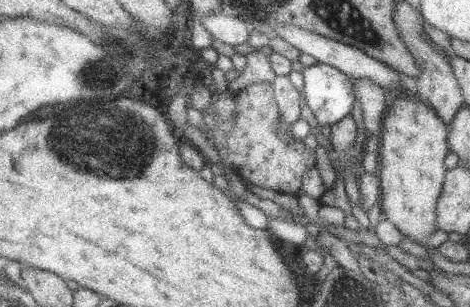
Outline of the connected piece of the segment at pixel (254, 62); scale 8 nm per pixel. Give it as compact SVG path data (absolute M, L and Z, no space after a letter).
M250 52L245 57L247 64L244 70L235 81L230 80L227 84L230 92L241 91L252 83L272 83L277 76L268 56L263 52Z

